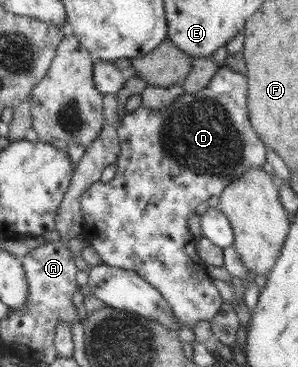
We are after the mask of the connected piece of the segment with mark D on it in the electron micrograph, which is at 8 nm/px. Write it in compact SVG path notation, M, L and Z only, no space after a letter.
M223 64L219 67L214 77L211 77L208 86L200 92L184 93L171 106L162 108L161 110L150 110L145 106L140 106L132 113L128 112L128 110L125 113L123 119L117 124L120 153L116 162L117 170L113 180L109 182L99 180L89 186L81 195L80 207L85 226L82 234L87 242L97 251L102 262L112 267L136 272L149 285L159 290L163 299L169 304L173 316L177 318L178 323L181 326L193 329L200 321L211 322L215 318L215 314L219 312L221 305L223 305L223 300L221 299L218 287L215 286L215 280L207 274L205 261L198 255L196 240L189 232L187 225L188 216L191 212L195 212L195 209L201 202L209 200L213 195L219 196L230 182L241 178L243 174L249 172L251 169L261 169L266 163L265 144L259 140L259 136L251 128L249 114L247 114L247 74L235 73L235 70L231 70L226 64Z

